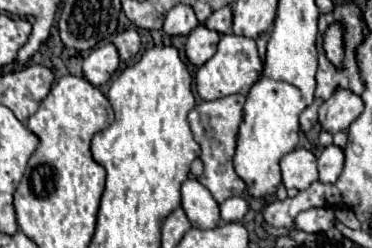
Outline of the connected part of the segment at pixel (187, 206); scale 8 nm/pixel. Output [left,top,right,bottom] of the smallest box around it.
[182,177,220,229]

